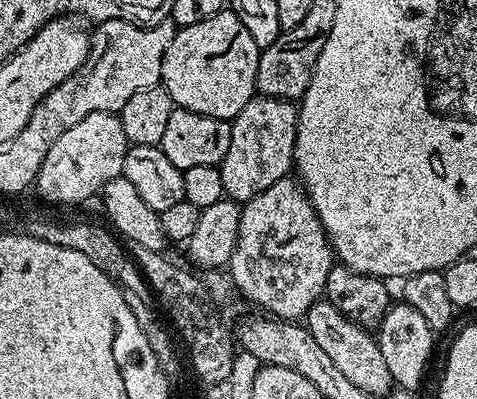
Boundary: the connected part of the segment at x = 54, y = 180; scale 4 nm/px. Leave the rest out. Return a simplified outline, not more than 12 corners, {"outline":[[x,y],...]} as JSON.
{"outline":[[90,113],[50,145],[35,190],[84,203],[123,176],[119,114]]}

